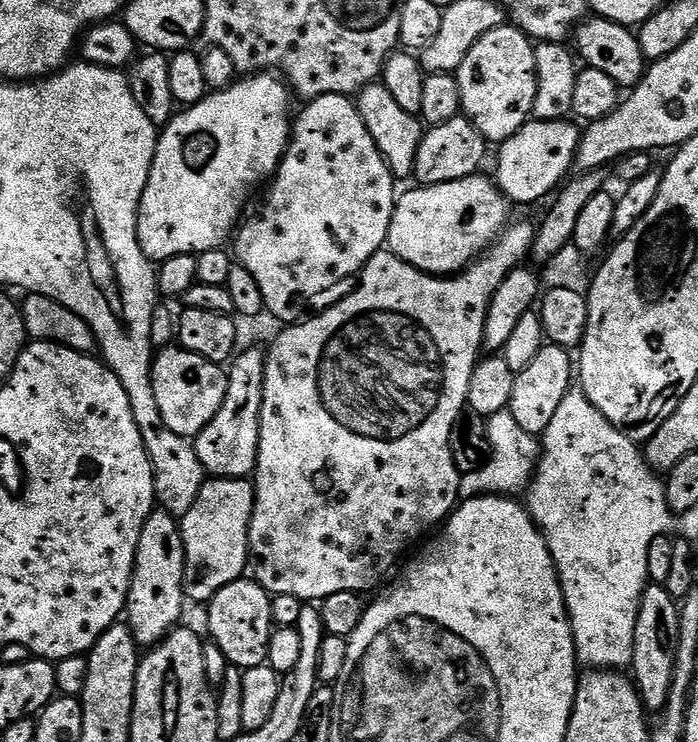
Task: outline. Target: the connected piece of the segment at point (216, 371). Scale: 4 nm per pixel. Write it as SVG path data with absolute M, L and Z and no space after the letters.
M173 346L173 348L164 348L161 352L159 349L155 353L152 362L152 385L154 386L154 398L158 398L158 410L162 414L162 422L166 422L166 426L174 430L174 434L185 438L195 438L214 418L214 414L218 414L226 398L228 377L221 365L210 362L193 352L185 352L179 346Z

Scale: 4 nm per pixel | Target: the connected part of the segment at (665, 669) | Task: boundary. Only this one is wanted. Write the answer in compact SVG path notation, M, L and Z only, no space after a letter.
M649 583L640 595L640 609L632 635L632 663L630 676L649 713L659 713L668 701L676 665L676 638L680 634L680 609L663 584Z

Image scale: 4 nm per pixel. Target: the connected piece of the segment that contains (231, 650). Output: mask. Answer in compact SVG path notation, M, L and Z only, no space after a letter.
M241 578L222 586L207 601L208 632L211 643L222 650L229 665L241 670L261 667L268 659L268 643L274 631L272 596L251 578Z

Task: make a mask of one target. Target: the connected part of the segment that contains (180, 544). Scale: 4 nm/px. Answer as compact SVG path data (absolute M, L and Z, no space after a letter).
M156 510L145 520L138 538L136 565L132 571L132 585L126 605L126 623L132 629L137 645L159 644L181 623L180 611L184 604L184 540L180 537L180 526L173 513Z

